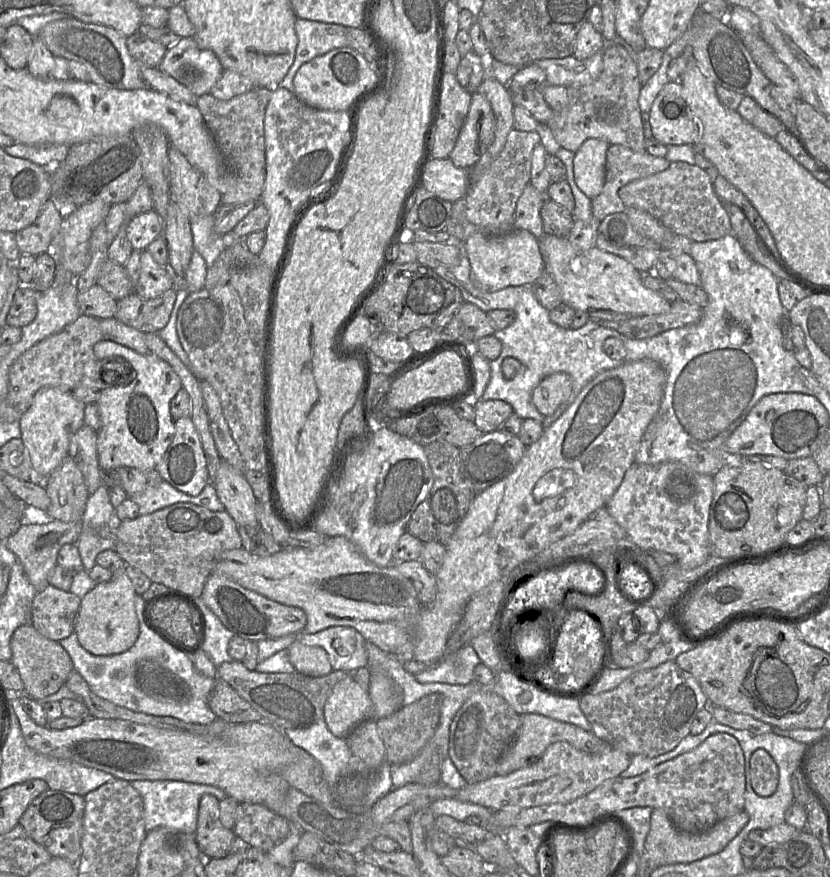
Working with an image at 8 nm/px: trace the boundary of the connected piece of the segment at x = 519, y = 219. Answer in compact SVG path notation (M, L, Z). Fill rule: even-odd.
M529 183L517 201L513 216L515 228L528 230L537 239L545 235L540 211L546 198L546 193L538 191Z

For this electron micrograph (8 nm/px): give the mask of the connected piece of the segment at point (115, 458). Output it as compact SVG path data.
M101 340L97 342L94 345L94 354L95 356L102 361L104 364L109 364L110 365L110 370L119 370L122 369L121 365L117 363L118 358L123 361L124 368L126 368L126 371L124 371L124 379L128 376L128 382L118 382L114 385L110 385L109 387L103 389L100 391L100 396L97 401L97 405L99 408L99 413L100 413L100 419L101 419L101 428L97 432L98 437L97 437L97 451L98 451L98 460L99 460L99 466L101 470L104 472L111 470L111 469L118 469L120 467L132 467L136 468L139 470L153 470L156 468L156 466L159 464L161 461L165 451L167 450L168 446L170 445L171 441L173 440L174 434L175 434L175 421L171 415L170 412L170 401L172 398L177 394L177 392L182 388L181 380L179 376L174 372L174 370L171 368L171 366L156 356L153 353L148 353L148 354L140 354L136 352L135 350L132 350L120 343L117 343L112 340Z

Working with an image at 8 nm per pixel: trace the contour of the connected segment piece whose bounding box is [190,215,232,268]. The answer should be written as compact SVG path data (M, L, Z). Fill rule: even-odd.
M213 217L190 218L194 249L204 258L210 268L231 240L232 232L217 234L213 229Z

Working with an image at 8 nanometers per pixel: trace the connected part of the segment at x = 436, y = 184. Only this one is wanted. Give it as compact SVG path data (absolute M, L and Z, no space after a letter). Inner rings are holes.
M431 157L424 169L422 187L442 199L456 202L469 187L469 169L455 166L450 158Z

